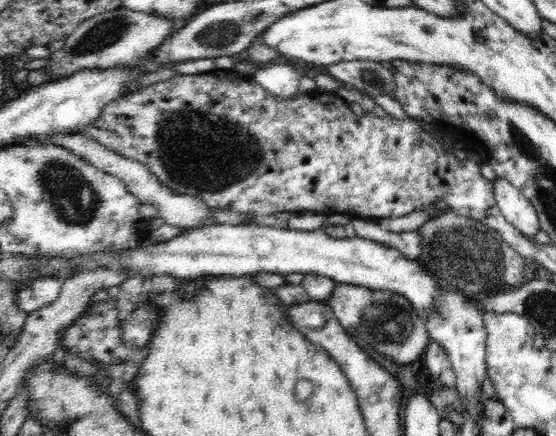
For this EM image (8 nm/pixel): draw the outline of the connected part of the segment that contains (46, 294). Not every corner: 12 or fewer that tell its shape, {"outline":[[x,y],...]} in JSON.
{"outline":[[38,279],[18,289],[16,303],[26,313],[51,304],[62,282]]}

